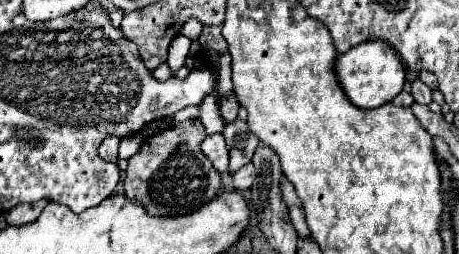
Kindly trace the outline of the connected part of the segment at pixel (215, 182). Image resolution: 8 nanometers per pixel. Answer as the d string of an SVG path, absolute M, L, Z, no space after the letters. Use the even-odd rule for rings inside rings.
M195 119L145 139L141 149L129 159L125 171L125 197L143 203L151 215L185 215L213 199L221 189L221 175L201 151L201 139L205 139L205 135L201 121Z

